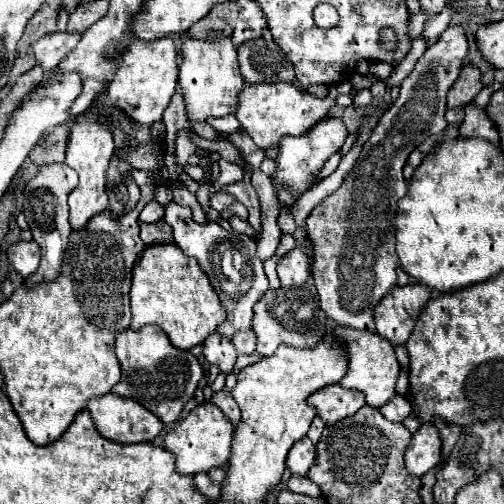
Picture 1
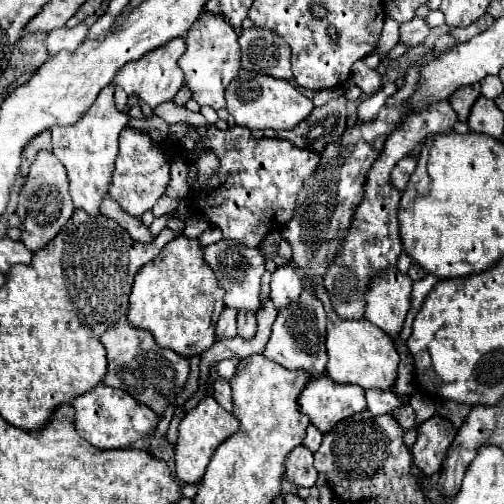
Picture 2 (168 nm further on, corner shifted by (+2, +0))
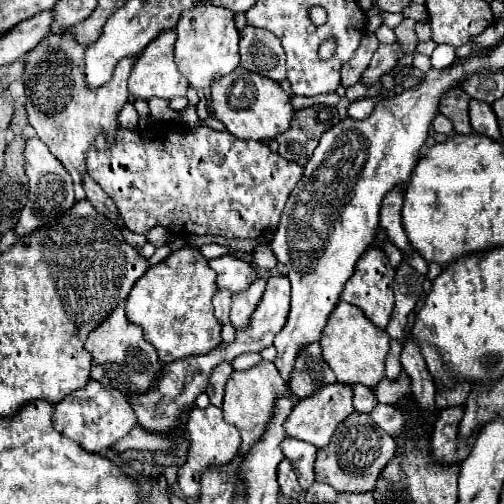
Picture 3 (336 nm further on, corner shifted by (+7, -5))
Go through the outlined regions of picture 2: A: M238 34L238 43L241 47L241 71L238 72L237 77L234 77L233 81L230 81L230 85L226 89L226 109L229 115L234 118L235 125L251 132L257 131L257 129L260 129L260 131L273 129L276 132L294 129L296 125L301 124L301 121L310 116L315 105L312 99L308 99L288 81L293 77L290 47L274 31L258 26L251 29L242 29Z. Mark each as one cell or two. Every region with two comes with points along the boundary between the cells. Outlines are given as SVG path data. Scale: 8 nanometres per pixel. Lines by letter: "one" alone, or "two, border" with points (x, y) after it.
A: two, border (241, 69), (264, 74), (287, 80)

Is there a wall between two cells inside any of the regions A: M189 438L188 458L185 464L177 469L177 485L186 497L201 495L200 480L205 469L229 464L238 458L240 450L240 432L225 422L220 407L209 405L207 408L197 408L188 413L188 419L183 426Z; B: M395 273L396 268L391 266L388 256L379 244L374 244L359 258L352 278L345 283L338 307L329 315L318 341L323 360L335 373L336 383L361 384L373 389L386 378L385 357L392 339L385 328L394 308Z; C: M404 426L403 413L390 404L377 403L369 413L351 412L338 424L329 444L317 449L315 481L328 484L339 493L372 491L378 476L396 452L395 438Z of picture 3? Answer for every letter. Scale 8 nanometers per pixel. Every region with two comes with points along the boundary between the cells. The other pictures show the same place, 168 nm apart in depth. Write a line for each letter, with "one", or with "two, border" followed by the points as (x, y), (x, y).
A: one
B: two, border (340, 300), (343, 299), (352, 303), (378, 327), (384, 329)
C: two, border (367, 413), (380, 425), (394, 438)

